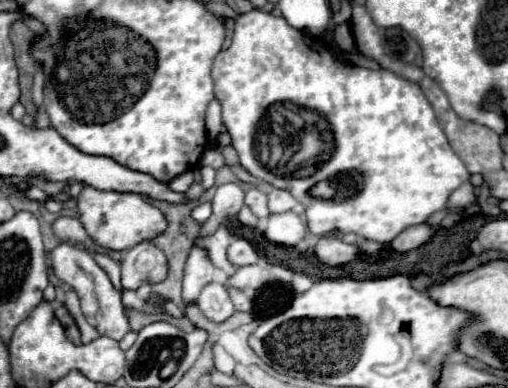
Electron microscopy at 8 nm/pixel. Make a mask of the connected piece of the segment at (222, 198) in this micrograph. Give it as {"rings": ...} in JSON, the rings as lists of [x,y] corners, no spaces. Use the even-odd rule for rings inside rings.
{"rings":[[[235,182],[221,184],[213,198],[213,214],[201,226],[201,236],[213,234],[219,228],[219,224],[223,224],[227,218],[237,216],[237,212],[243,208],[243,196],[245,196],[245,192],[239,184],[235,184]]]}

